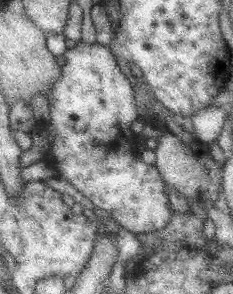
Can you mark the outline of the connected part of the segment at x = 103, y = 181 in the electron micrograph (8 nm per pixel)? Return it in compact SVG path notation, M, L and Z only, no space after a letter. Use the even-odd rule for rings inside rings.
M80 41L76 47L73 47L73 49L67 48L66 52L61 56L61 64L61 78L53 84L51 93L47 97L50 105L51 119L47 123L41 123L39 126L39 128L42 126L48 126L47 128L54 135L54 143L49 146L47 158L50 160L51 165L56 169L57 176L66 179L71 183L71 185L74 185L79 191L81 191L81 193L83 193L83 195L85 195L85 197L88 197L91 200L91 203L93 203L94 206L99 207L99 209L105 209L105 211L110 214L111 218L114 218L121 227L130 232L138 234L163 229L167 223L169 223L173 209L167 199L168 195L164 190L165 182L162 179L160 171L155 165L145 164L134 156L134 154L138 154L141 151L142 145L138 139L135 139L137 135L131 131L130 125L141 115L141 111L134 98L134 87L131 85L129 79L121 73L121 67L117 65L114 53L110 50L109 46L103 46L100 44L91 45Z

